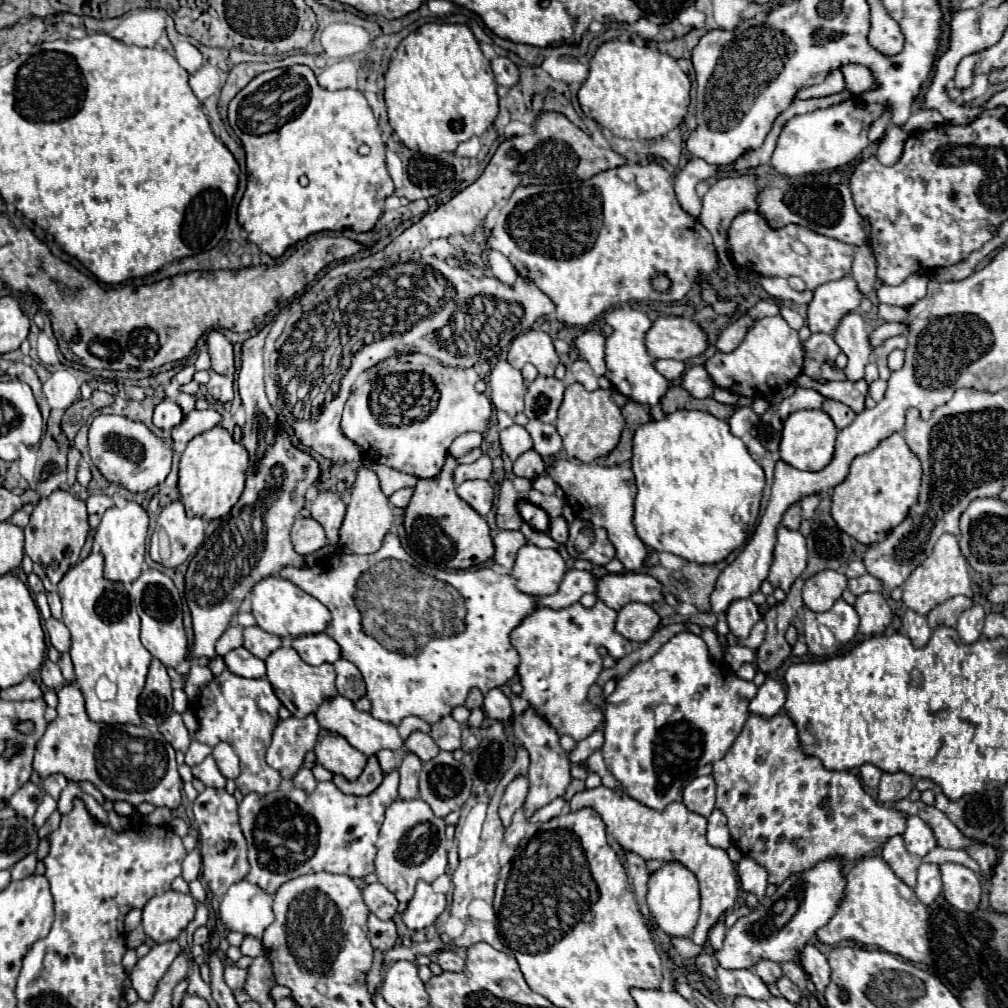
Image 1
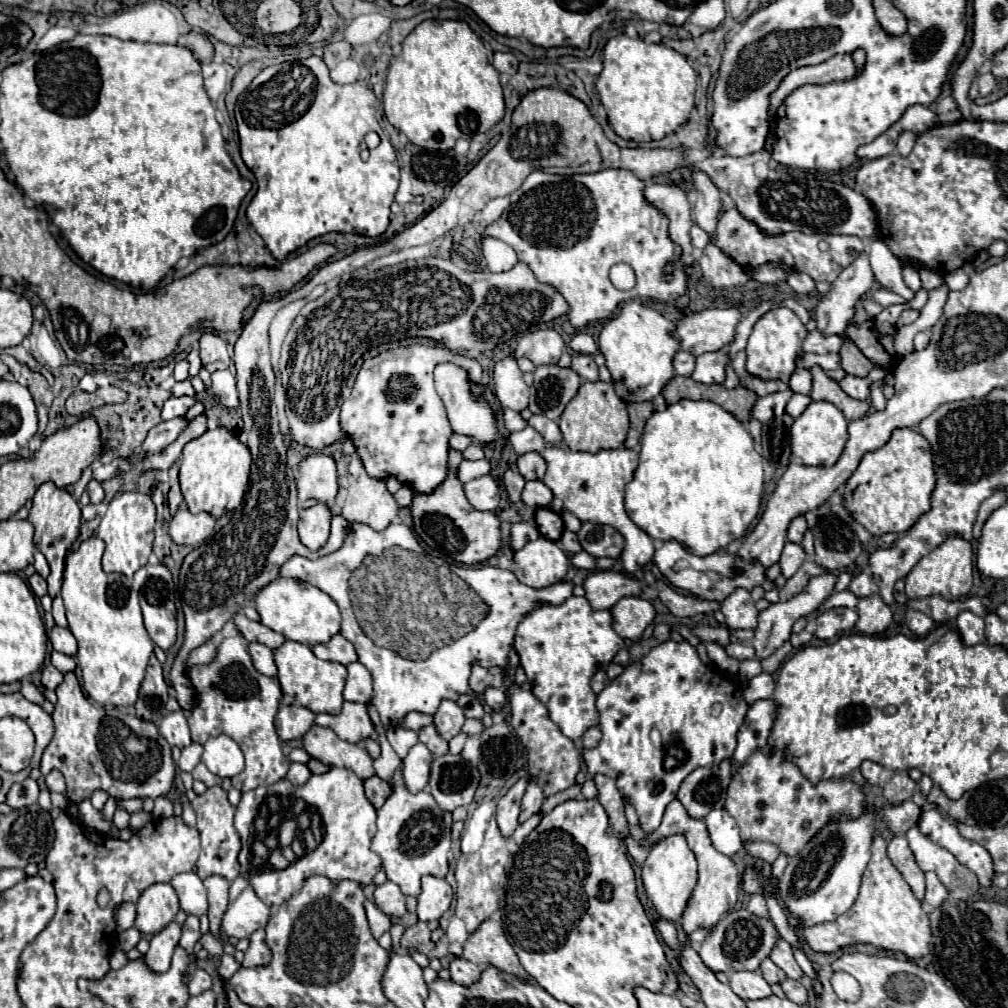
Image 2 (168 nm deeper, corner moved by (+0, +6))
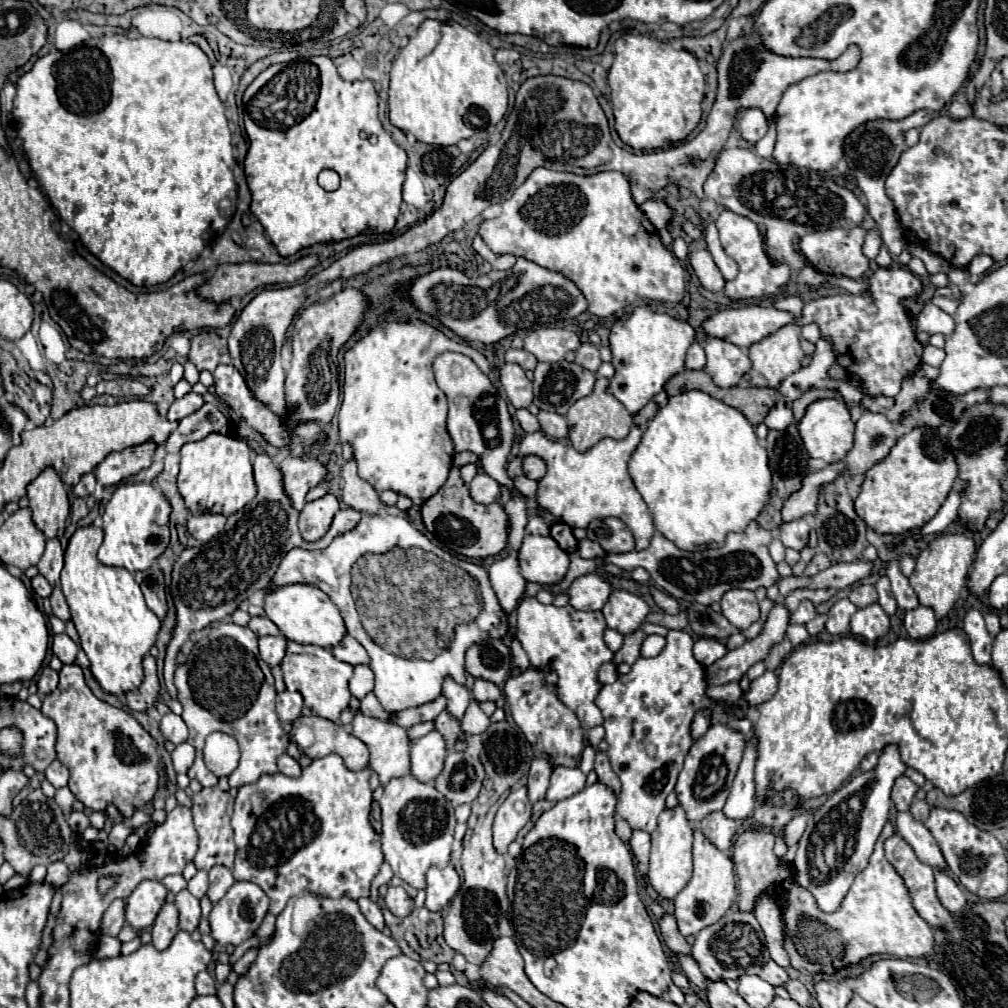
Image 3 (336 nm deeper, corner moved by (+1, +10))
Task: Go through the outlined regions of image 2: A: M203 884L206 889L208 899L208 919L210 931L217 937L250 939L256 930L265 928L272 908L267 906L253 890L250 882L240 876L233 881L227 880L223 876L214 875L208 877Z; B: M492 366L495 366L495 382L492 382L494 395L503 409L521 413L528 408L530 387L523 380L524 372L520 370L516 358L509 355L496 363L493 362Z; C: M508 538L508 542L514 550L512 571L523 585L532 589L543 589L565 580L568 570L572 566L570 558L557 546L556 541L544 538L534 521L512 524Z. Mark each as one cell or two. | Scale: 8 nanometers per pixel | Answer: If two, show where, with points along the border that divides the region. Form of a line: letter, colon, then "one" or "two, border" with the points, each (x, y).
A: two, border (230, 881), (226, 909), (220, 921), (219, 932), (221, 935)
B: one
C: two, border (541, 535), (527, 542), (514, 551)

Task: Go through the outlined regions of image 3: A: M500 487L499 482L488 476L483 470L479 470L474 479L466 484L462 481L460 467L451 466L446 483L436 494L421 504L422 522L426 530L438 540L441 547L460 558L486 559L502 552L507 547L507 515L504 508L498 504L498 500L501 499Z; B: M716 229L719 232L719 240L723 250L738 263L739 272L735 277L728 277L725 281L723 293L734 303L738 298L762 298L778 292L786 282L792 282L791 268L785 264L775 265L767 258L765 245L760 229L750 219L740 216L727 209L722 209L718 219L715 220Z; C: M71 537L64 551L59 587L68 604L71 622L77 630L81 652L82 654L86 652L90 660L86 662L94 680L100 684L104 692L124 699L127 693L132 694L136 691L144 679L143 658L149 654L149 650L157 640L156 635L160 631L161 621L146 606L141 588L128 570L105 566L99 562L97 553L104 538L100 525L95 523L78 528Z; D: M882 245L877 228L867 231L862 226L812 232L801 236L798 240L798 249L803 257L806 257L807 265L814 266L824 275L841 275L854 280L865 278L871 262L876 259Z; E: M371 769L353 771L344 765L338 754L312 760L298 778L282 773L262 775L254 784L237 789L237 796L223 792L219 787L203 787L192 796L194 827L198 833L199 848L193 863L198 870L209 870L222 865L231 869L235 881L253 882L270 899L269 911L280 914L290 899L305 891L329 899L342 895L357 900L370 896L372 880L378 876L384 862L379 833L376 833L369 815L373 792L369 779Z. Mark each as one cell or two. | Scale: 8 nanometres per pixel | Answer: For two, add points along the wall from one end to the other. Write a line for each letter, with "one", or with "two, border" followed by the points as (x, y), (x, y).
A: two, border (467, 484), (469, 494), (479, 503), (497, 503)
B: one
C: one
D: two, border (867, 231), (862, 242), (861, 251), (871, 261)
E: two, border (235, 797), (230, 817), (235, 845), (231, 869)

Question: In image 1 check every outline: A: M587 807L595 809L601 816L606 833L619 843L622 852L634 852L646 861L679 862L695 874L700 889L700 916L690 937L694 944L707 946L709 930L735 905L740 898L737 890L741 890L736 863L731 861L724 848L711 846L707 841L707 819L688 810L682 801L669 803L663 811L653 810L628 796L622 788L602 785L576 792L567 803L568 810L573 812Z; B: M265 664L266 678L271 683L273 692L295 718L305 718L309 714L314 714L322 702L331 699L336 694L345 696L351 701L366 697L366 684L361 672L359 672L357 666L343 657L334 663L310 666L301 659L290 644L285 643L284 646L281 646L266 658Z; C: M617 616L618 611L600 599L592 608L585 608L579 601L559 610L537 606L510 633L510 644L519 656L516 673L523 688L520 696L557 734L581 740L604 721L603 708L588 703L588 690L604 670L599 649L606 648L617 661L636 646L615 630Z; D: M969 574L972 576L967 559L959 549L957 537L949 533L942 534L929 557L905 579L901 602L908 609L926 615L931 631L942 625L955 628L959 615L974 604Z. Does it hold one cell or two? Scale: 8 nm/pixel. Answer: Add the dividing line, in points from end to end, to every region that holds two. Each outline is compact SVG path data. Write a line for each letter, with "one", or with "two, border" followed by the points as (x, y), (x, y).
A: one
B: two, border (332, 663), (335, 674), (335, 686), (338, 693)
C: one
D: two, border (971, 597), (957, 594), (938, 603), (925, 614)

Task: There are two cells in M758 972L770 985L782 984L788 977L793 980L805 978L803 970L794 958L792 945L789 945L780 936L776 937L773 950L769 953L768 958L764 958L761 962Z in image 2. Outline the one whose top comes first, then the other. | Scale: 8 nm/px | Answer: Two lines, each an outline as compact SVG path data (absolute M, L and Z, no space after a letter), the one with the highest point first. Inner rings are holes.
M780 936L776 937L776 943L769 953L768 958L771 961L785 972L786 976L793 980L803 980L805 978L803 970L796 962L796 958L794 958L794 954L792 952L792 945L789 945L785 939L780 938Z
M764 958L758 968L758 972L763 975L763 978L765 978L766 982L770 985L782 984L786 978L788 978L785 972L783 972L779 966L776 966L770 958Z

